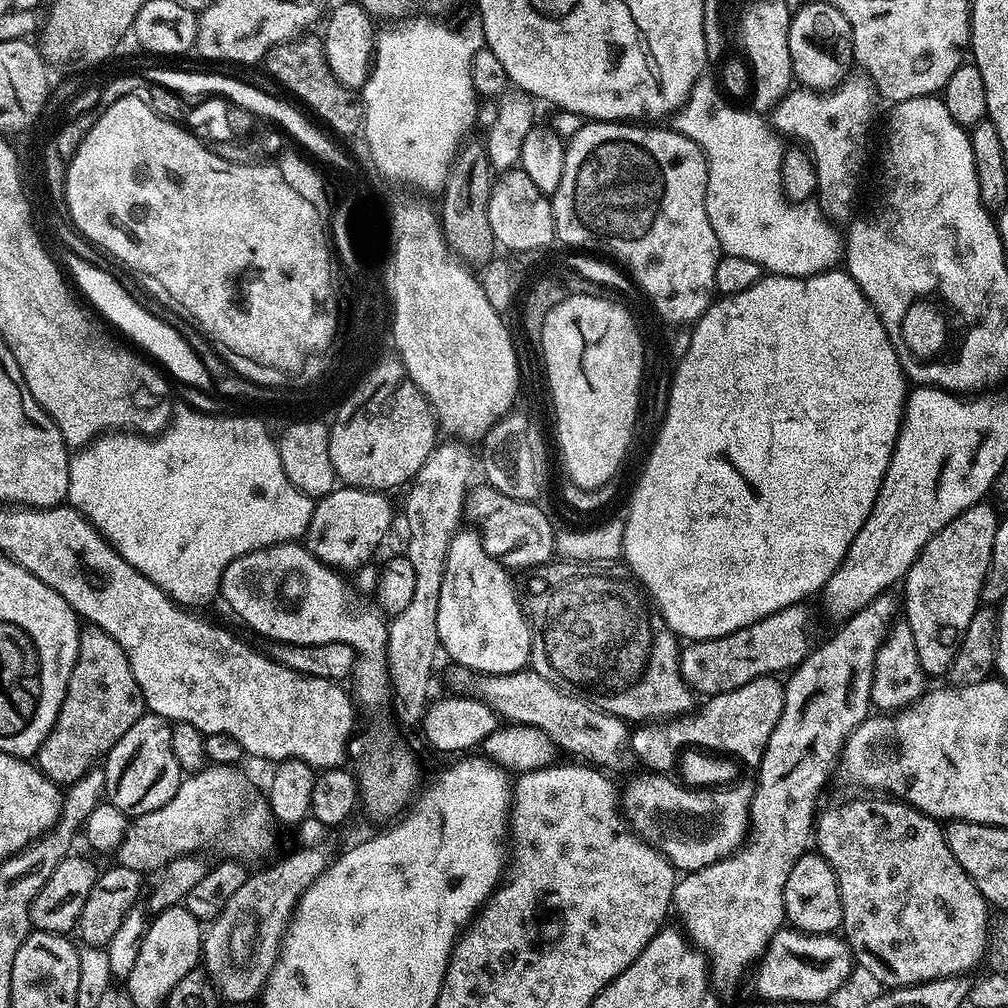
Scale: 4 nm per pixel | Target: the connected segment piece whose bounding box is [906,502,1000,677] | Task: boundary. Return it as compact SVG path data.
M981 502L970 506L958 518L954 518L918 554L918 558L910 566L906 577L908 584L908 604L906 600L906 622L914 634L914 646L918 646L918 658L922 662L922 670L929 677L943 677L954 662L954 654L958 654L958 646L966 634L966 626L970 626L970 618L974 618L981 603L980 591L990 566L990 550L994 546L994 530L998 530L1000 516L998 512Z

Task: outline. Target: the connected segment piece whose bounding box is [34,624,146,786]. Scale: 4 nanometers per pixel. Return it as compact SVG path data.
M88 624L81 627L78 658L70 674L68 693L62 702L62 710L58 710L58 718L50 734L34 757L35 763L43 772L44 779L51 780L57 786L78 782L78 778L82 778L91 768L97 767L118 742L118 738L122 738L122 734L126 734L126 730L130 730L130 726L134 726L134 722L138 722L138 718L145 715L142 690L138 682L134 682L134 670L130 670L130 662L122 646L118 646L118 642L114 642L114 638L110 638L110 634L106 634L106 630L98 626Z

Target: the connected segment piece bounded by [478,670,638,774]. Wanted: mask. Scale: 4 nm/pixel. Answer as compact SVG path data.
M531 670L507 672L501 676L485 675L481 680L484 681L480 684L479 699L489 704L497 717L504 719L505 716L505 721L542 730L542 734L549 736L561 753L569 752L572 755L569 757L612 774L637 767L638 757L632 751L629 721L558 690L558 686L546 682L542 674Z

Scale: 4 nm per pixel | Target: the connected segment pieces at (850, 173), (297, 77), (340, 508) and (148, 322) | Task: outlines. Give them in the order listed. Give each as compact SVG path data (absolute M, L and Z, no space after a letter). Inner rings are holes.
M866 74L860 76L845 75L831 90L813 90L807 86L796 86L783 96L770 112L770 123L781 137L789 136L792 142L803 146L816 167L816 187L818 203L829 221L853 219L852 207L856 204L856 195L860 192L860 183L864 180L864 167L868 164L868 139L872 136L872 123L876 120L876 100L878 93L874 82Z
M297 38L287 44L279 44L268 51L268 72L284 88L297 96L301 105L309 104L340 136L352 136L364 127L364 102L353 89L342 86L328 69L323 47L309 38Z
M337 486L330 495L319 497L312 509L307 548L337 570L362 567L392 528L392 504L384 496L380 490Z
M68 252L60 258L73 285L82 292L83 296L94 306L95 310L114 327L126 334L132 341L136 342L149 357L154 356L156 361L170 376L171 374L182 383L192 386L198 390L209 390L213 387L209 371L202 364L202 360L194 354L193 348L172 326L165 320L158 318L151 309L145 305L142 306L129 292L129 290L108 271L96 266L81 253Z

